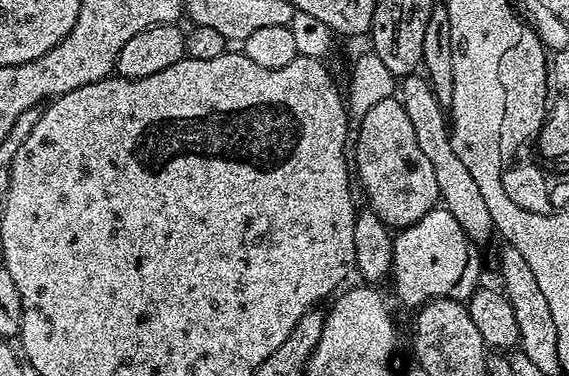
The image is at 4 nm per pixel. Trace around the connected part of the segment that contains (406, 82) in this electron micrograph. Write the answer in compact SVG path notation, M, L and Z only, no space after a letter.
M424 74L406 75L400 80L401 92L399 98L403 109L407 109L407 117L411 117L411 125L415 129L415 138L419 140L419 149L423 149L423 157L431 161L431 169L435 169L437 194L446 211L463 225L463 233L469 240L478 245L484 245L489 238L494 238L495 228L491 221L491 213L483 202L483 193L479 193L479 184L471 177L471 169L459 161L459 153L453 148L453 137L446 112L439 105L429 80Z

